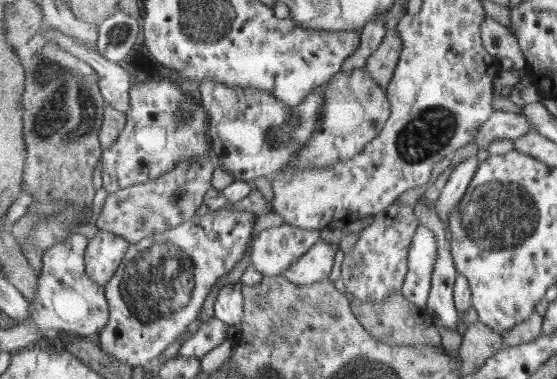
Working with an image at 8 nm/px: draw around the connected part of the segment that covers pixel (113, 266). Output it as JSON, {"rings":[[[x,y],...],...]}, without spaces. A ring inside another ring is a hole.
{"rings":[[[99,230],[90,240],[85,255],[87,275],[102,286],[106,286],[119,270],[119,266],[123,264],[123,259],[131,246],[132,244],[125,237]]]}

